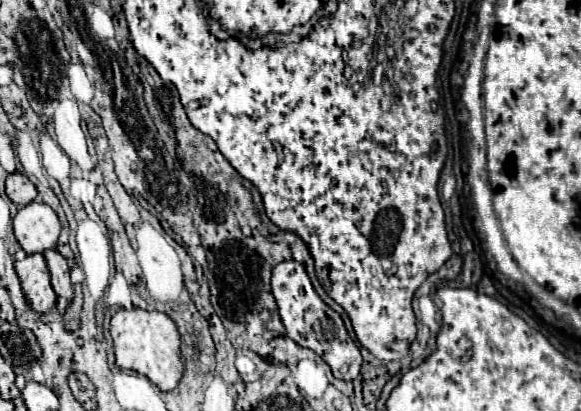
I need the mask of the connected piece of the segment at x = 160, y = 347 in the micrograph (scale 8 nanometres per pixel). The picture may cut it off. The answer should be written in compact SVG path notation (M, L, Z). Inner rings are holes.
M119 309L113 317L111 317L111 325L109 325L111 337L113 337L113 347L115 347L115 363L121 369L133 369L145 377L149 377L151 383L155 383L161 391L171 391L183 375L183 363L181 363L181 355L179 355L179 333L175 323L159 311L143 311L143 309Z

